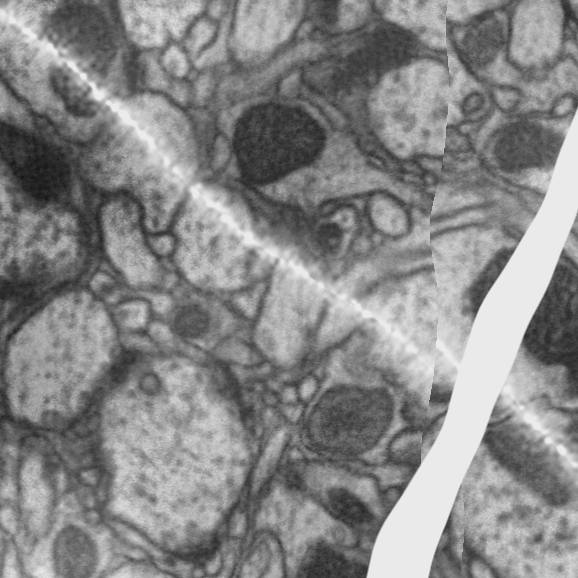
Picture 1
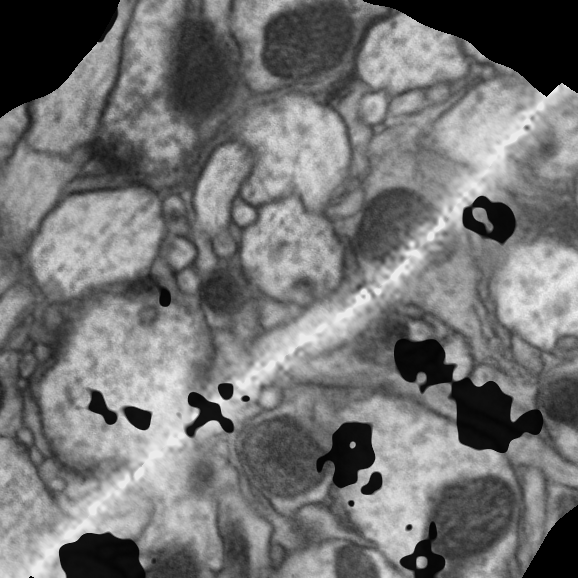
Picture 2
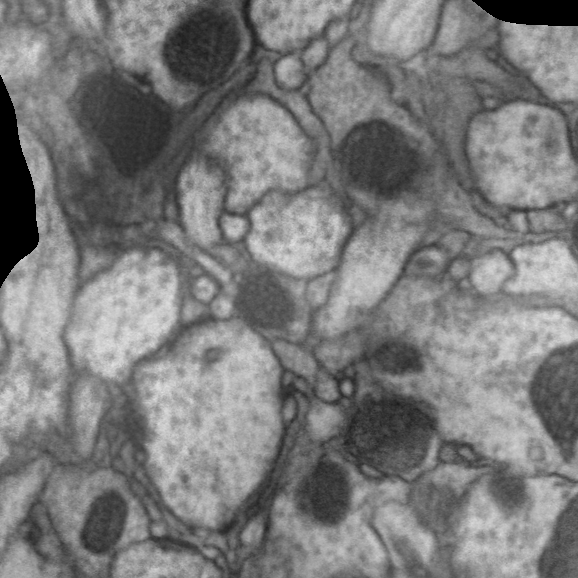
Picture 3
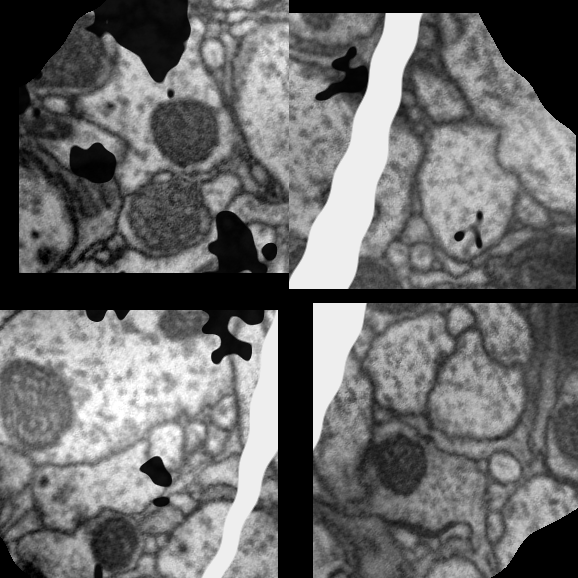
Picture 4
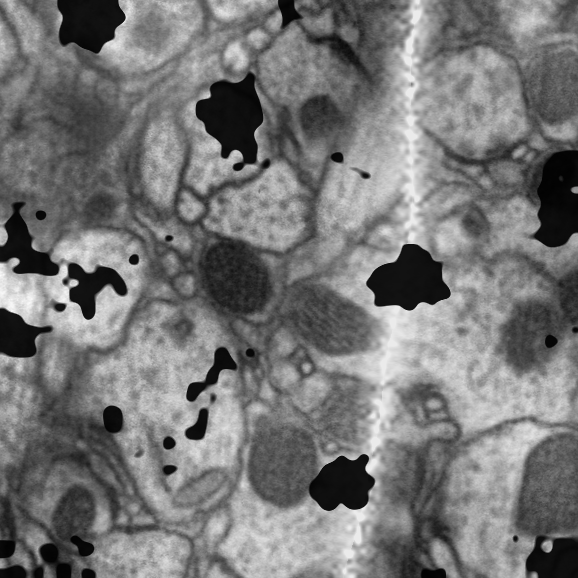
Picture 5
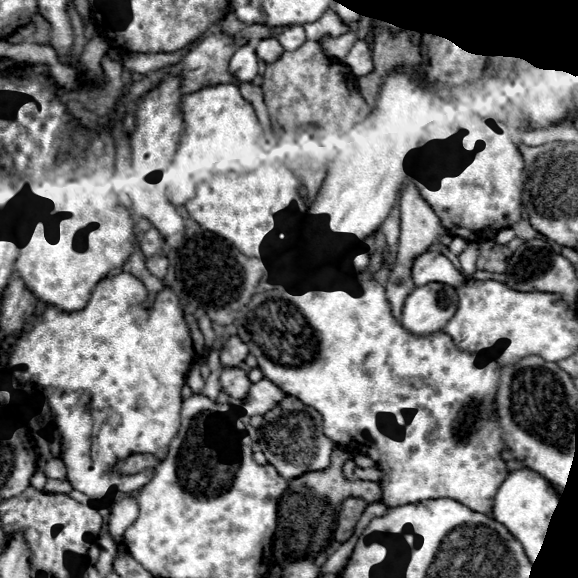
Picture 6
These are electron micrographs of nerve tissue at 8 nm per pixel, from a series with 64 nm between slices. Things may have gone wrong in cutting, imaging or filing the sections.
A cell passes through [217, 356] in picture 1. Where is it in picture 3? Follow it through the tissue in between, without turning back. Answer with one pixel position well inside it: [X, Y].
[295, 358]

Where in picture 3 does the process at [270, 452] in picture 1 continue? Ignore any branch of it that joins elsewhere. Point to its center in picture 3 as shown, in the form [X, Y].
[326, 421]

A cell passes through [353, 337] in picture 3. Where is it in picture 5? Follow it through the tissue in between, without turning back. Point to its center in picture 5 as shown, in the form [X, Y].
[283, 345]

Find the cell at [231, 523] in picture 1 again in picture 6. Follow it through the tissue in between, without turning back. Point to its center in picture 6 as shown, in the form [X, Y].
[123, 514]

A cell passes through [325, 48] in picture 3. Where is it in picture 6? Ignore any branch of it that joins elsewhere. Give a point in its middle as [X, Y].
[269, 50]

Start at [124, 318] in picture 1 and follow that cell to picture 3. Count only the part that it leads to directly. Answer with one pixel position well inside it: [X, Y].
[205, 290]

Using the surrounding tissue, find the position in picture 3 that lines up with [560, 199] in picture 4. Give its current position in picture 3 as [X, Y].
[61, 240]

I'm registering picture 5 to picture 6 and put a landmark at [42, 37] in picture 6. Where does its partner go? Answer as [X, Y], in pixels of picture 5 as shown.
[32, 83]

